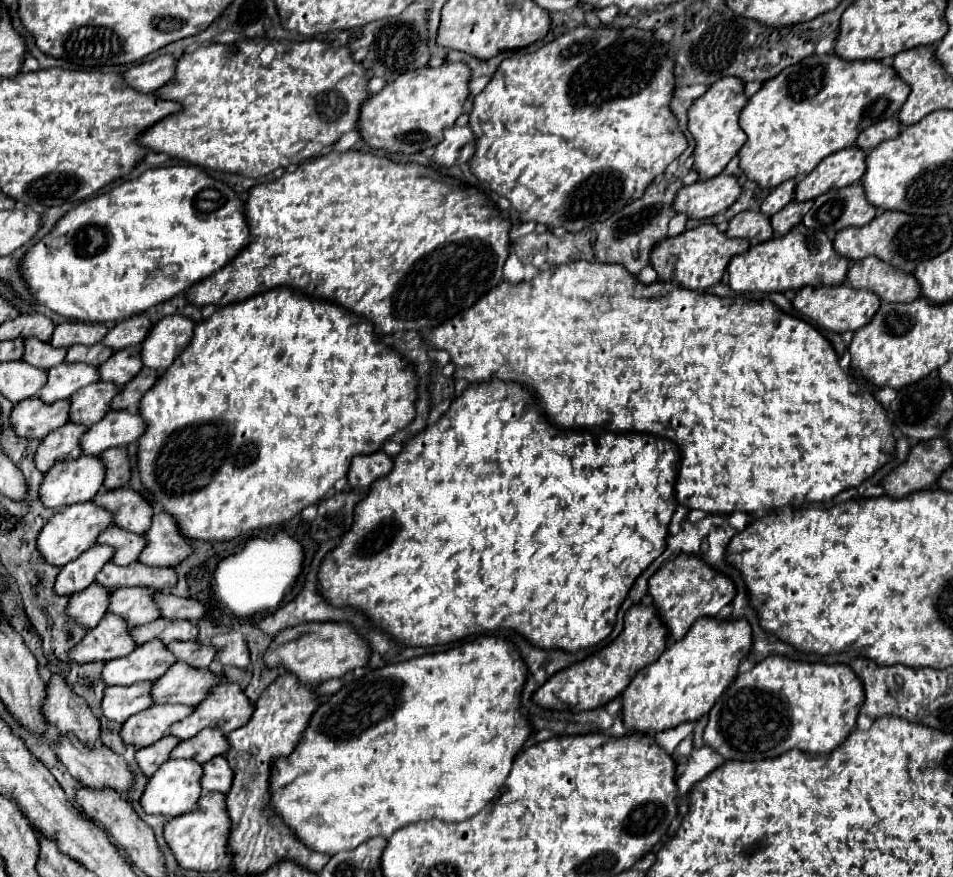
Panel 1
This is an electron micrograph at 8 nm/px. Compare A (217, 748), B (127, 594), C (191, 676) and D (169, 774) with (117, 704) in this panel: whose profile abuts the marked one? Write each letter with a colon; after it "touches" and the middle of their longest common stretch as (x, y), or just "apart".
A: apart
B: apart
C: touches (149, 693)
D: apart

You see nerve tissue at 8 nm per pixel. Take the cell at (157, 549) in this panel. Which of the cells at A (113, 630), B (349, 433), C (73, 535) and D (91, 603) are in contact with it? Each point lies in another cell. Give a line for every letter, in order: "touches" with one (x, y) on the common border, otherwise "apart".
A: apart
B: touches (176, 524)
C: apart
D: apart

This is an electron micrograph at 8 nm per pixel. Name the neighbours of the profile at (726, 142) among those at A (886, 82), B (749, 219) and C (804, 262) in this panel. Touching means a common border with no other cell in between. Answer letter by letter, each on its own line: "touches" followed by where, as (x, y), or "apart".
A: touches (741, 127)
B: apart
C: apart

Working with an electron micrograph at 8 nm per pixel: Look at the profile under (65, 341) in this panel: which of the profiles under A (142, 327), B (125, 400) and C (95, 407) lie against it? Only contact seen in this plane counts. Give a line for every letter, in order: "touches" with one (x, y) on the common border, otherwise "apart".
A: touches (106, 333)
B: apart
C: apart

